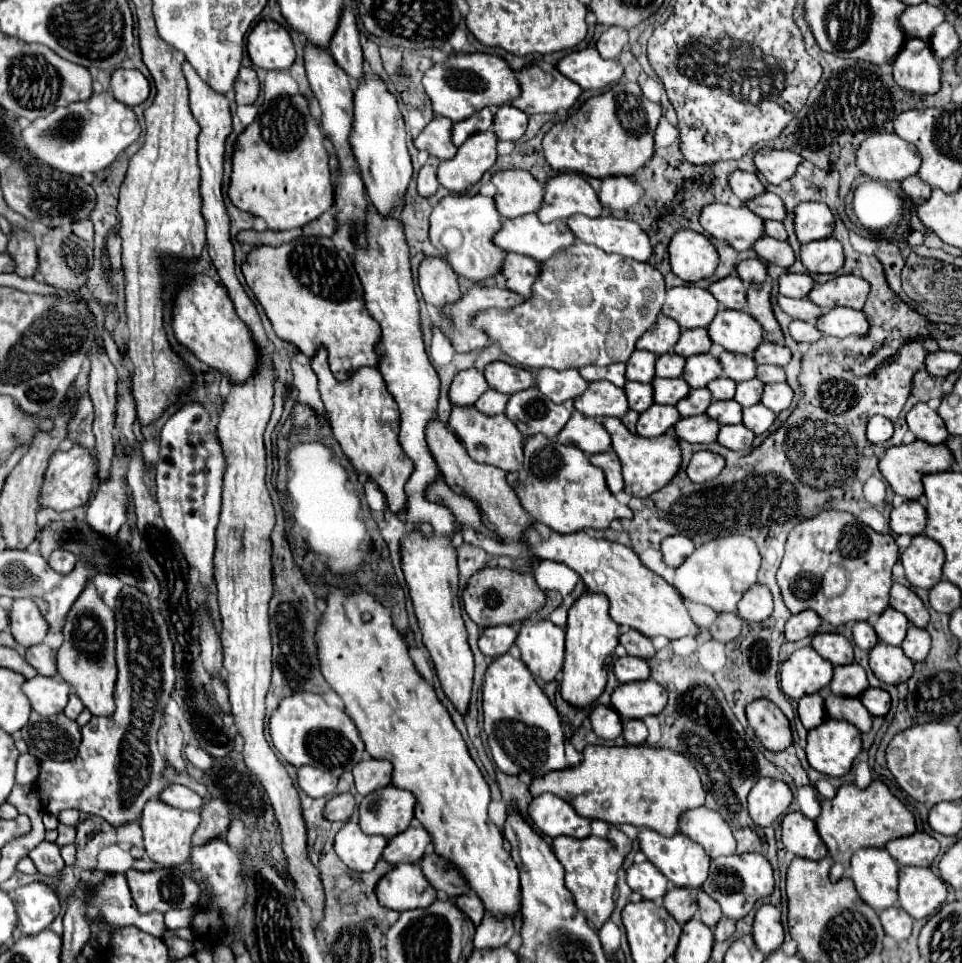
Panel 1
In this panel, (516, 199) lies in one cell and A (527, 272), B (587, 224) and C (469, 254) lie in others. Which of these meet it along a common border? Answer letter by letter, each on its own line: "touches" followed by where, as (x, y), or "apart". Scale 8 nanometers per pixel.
A: apart
B: apart
C: touches (496, 208)

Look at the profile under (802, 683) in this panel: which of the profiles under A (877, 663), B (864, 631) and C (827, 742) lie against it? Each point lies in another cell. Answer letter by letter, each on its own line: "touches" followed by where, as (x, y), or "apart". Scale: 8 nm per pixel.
A: apart
B: apart
C: apart

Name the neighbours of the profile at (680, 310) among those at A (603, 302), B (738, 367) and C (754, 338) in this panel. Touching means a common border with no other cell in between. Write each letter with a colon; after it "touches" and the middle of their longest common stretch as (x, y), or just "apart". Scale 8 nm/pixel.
A: touches (664, 300)
B: apart
C: touches (713, 318)

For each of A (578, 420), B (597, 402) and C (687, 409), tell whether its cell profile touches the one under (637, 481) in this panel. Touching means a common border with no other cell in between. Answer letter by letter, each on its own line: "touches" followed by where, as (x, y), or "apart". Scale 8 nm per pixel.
A: touches (608, 433)
B: touches (611, 416)
C: apart

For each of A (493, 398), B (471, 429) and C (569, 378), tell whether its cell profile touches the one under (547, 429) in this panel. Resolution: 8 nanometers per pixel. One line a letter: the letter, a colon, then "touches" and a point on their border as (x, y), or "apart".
A: touches (506, 403)
B: touches (514, 424)
C: touches (550, 398)

